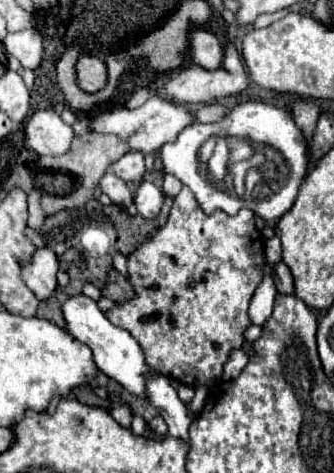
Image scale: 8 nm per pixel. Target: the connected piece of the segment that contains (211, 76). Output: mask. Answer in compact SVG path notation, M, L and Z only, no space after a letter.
M227 44L223 50L223 62L217 70L205 70L205 68L193 64L193 66L181 70L179 76L175 76L173 80L167 80L161 88L157 88L157 94L165 96L173 102L181 102L181 104L199 104L199 102L211 102L221 96L237 96L243 90L247 90L247 86L249 86L249 78L247 78L245 66L241 62L241 54L233 44Z

